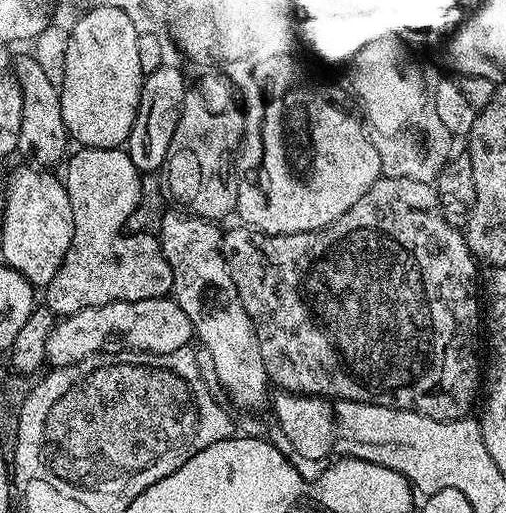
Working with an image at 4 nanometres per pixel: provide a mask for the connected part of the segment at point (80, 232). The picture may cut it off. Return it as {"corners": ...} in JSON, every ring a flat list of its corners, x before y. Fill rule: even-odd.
{"corners":[[82,147,65,160,64,182,68,201,72,201,72,245,52,281,44,289,45,306,55,316,65,317,80,309,108,305,116,301,144,301,145,299,164,299,173,292,172,269,162,252,162,244,150,233,124,233,128,217,137,209,142,196,143,176,132,165,132,157,122,147]]}

